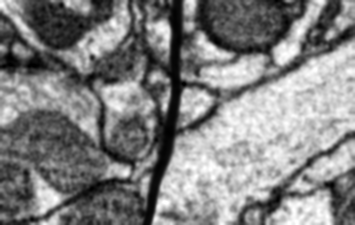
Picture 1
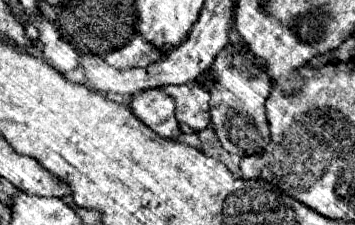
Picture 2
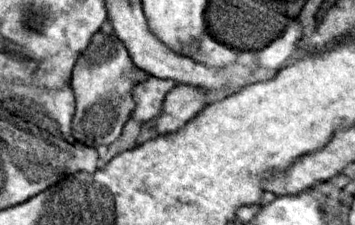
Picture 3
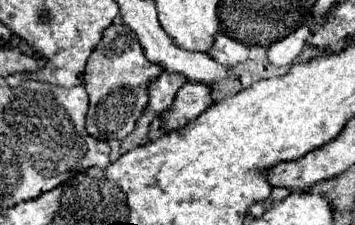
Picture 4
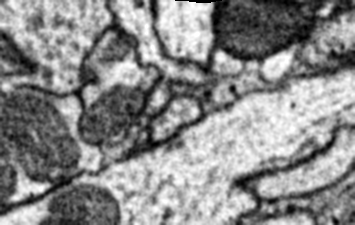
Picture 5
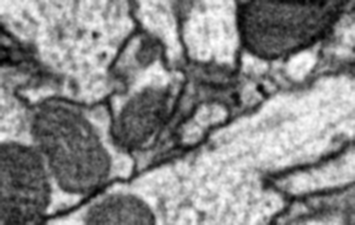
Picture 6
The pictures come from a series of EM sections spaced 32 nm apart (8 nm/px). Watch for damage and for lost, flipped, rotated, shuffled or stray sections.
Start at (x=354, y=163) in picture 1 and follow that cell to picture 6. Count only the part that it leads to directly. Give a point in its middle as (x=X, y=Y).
(x=333, y=174)

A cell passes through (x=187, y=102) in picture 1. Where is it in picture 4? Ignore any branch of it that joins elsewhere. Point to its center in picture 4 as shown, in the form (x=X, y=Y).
(x=193, y=99)

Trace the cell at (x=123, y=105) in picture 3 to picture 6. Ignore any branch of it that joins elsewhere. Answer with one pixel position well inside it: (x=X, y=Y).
(x=153, y=89)

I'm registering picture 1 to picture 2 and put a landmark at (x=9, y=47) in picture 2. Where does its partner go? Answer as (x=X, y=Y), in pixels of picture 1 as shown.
(x=337, y=45)

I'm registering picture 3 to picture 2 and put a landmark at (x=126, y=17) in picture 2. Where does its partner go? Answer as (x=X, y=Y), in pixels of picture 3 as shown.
(x=216, y=12)

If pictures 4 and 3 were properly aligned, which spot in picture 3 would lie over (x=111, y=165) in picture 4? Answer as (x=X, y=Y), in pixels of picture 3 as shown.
(x=98, y=170)

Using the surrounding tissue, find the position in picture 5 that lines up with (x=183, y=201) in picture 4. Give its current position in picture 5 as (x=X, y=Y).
(x=173, y=210)

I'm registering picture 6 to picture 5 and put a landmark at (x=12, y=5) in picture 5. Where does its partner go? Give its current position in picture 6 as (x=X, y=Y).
(x=36, y=18)

